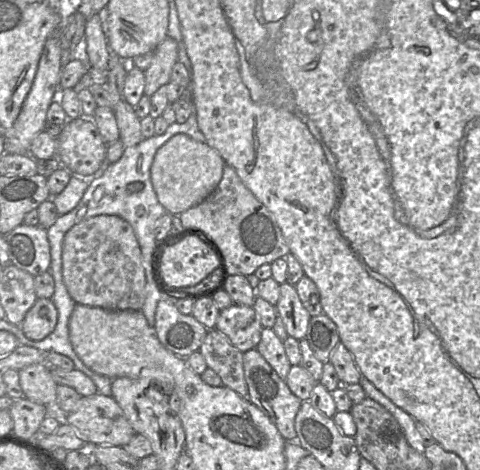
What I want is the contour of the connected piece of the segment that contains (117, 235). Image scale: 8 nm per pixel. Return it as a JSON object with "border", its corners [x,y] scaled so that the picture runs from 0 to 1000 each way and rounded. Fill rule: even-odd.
{"border":[[[202,457],[177,466],[133,502],[129,587],[158,647],[217,657],[294,660],[304,634],[304,585],[277,485],[242,457]]]}

